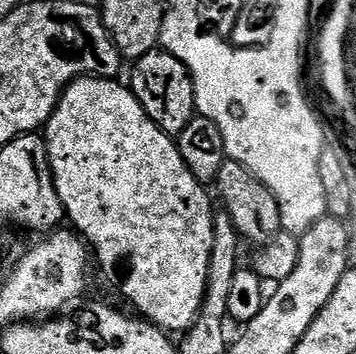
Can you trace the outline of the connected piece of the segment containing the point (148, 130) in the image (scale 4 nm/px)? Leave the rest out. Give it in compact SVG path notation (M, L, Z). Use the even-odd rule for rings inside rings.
M91 75L86 77L78 77L75 81L72 81L67 87L64 89L64 94L60 96L60 101L54 107L54 111L50 115L50 119L48 120L47 125L43 126L42 136L44 138L44 142L46 143L46 147L48 148L48 158L50 159L50 167L52 168L52 178L54 179L54 183L56 184L56 190L58 191L58 199L62 199L62 207L64 208L64 212L66 214L67 220L70 222L71 228L75 230L77 234L87 244L90 246L91 252L94 254L94 261L96 261L100 266L98 267L99 272L103 273L116 273L116 277L120 277L120 281L124 281L124 290L119 294L123 300L128 300L130 304L133 305L134 308L137 309L135 312L139 314L141 318L145 321L151 321L152 324L157 325L159 329L167 331L172 335L183 335L188 332L189 327L196 321L196 316L200 314L200 308L202 307L202 303L204 302L204 292L206 291L206 287L208 286L208 268L210 267L210 251L212 250L212 244L214 243L214 208L212 209L212 201L213 198L210 196L208 198L208 193L203 184L196 180L196 176L190 172L190 170L186 167L186 163L182 159L182 155L180 154L179 144L169 134L164 133L158 126L153 123L149 117L146 115L146 111L142 107L142 103L138 103L138 99L135 95L132 94L131 88L127 84L119 85L119 80L113 79L111 77L93 77Z

